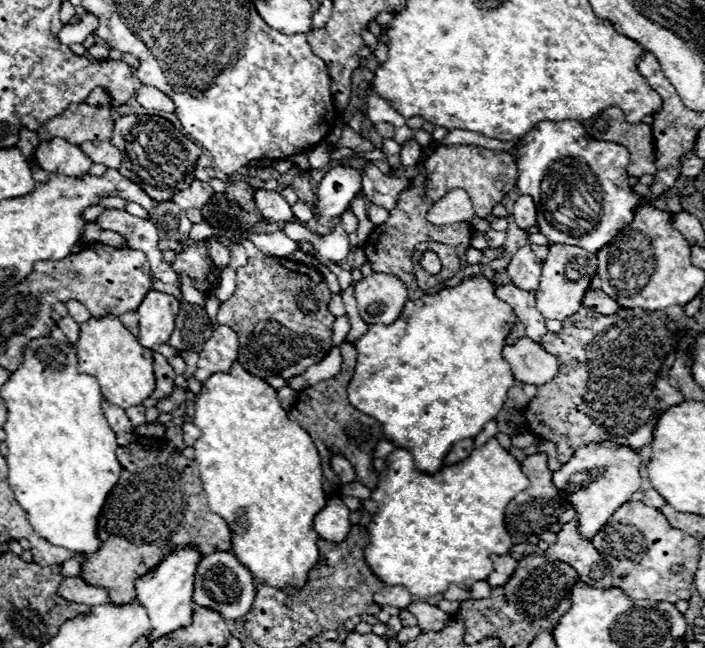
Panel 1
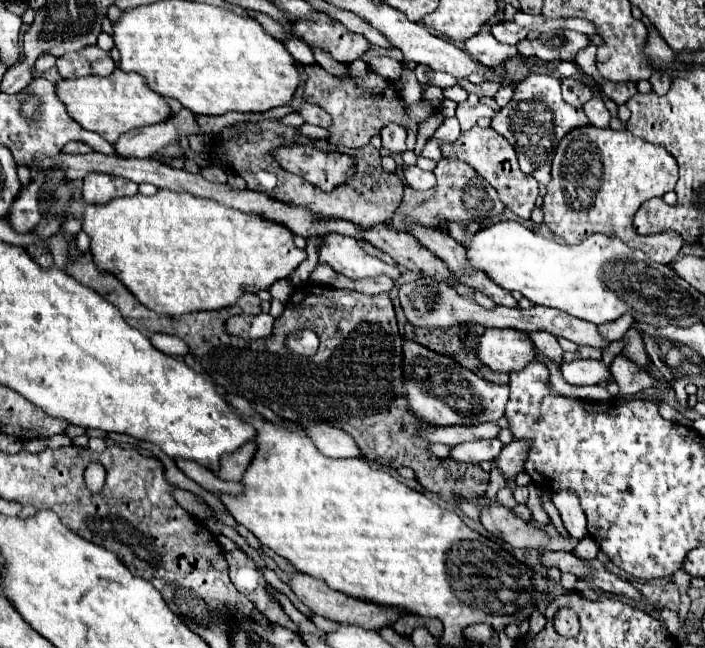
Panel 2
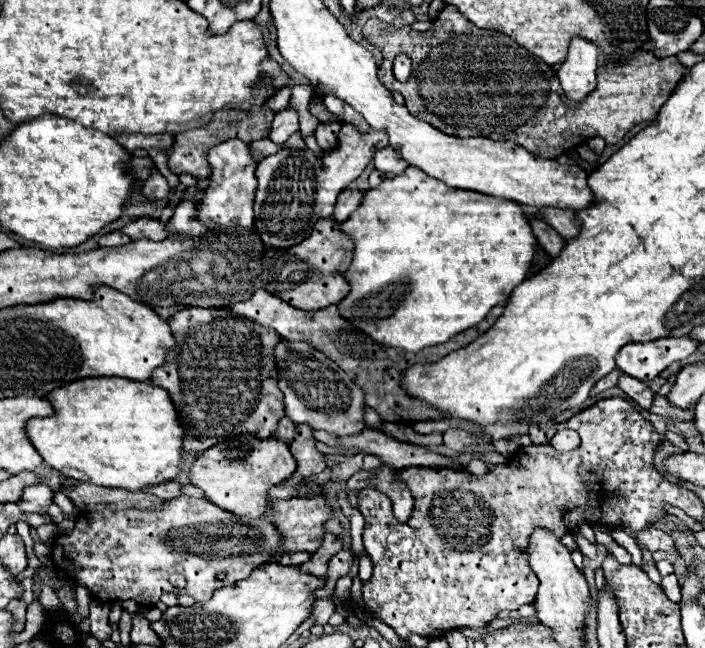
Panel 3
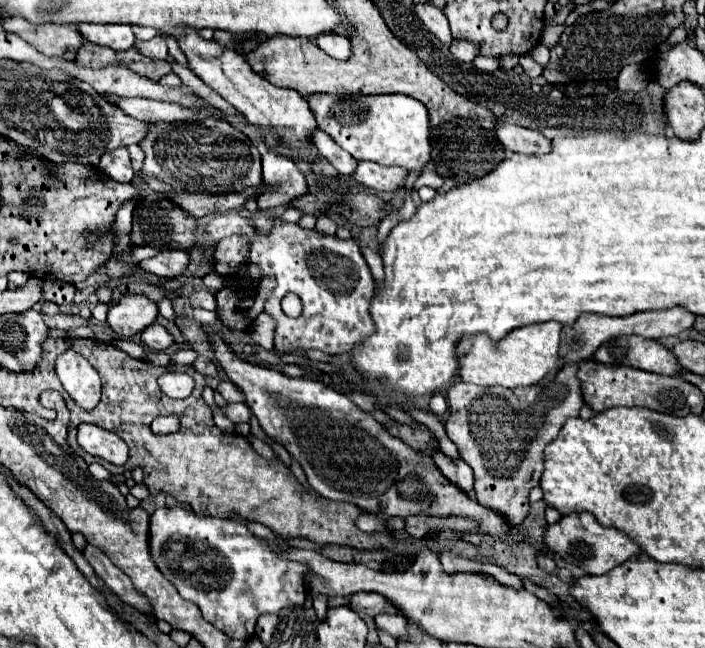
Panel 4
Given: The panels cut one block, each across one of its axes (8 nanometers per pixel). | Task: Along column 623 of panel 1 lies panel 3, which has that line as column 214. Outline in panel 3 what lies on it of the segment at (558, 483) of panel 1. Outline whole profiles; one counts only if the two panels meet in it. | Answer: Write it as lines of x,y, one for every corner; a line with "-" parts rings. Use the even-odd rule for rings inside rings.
240,434
204,450
190,466
188,478
192,486
204,492
206,500
220,506
222,510
236,516
260,518
266,512
268,490
280,484
280,480
288,480
294,468
296,460
288,452
288,444
272,438
260,440
252,434

